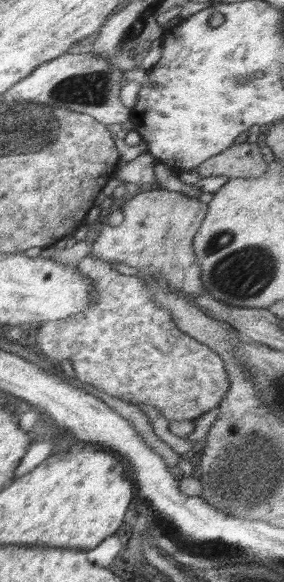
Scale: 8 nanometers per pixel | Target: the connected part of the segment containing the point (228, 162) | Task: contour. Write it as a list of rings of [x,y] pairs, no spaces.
[[[262,142],[231,145],[228,149],[210,157],[196,166],[202,178],[216,175],[227,175],[230,179],[254,179],[267,170],[267,162],[262,158]]]

